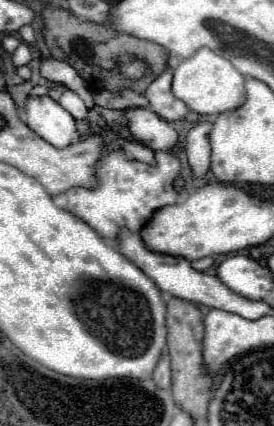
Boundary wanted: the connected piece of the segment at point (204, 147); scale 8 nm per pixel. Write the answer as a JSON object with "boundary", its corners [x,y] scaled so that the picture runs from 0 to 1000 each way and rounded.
{"boundary":[[[726,284],[704,293],[704,303],[682,312],[675,354],[690,369],[690,387],[712,411],[748,411],[763,401],[770,383],[770,340],[763,340],[763,312],[770,312],[763,284]]]}

